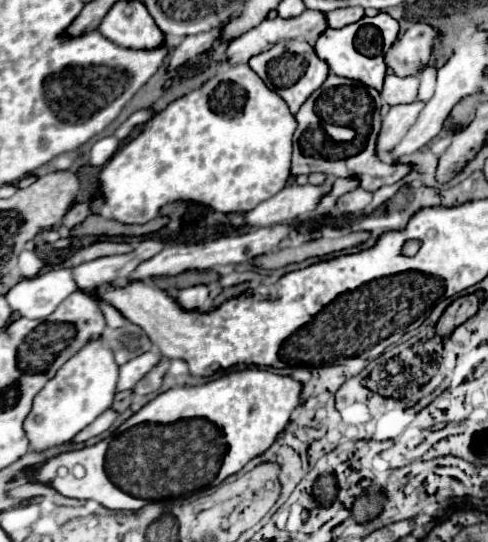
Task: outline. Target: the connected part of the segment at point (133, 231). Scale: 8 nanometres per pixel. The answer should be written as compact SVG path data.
M88 215L88 219L84 219L84 223L76 225L70 233L72 237L86 237L86 235L128 235L128 237L138 237L138 235L150 235L154 231L158 231L160 227L164 227L168 223L168 217L156 217L144 225L126 225L114 219L104 219L102 215Z

